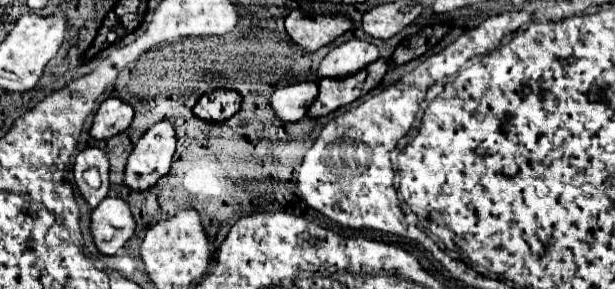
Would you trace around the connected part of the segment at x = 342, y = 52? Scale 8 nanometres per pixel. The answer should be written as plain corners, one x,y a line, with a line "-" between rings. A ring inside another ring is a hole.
350,39
340,47
334,47
320,63
318,77
346,77
364,69
368,63
380,57
374,43
364,43
360,39

